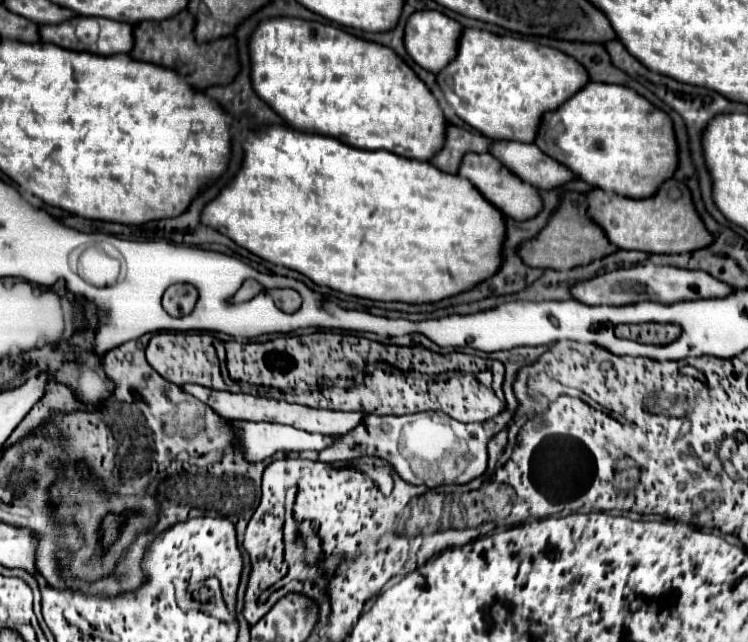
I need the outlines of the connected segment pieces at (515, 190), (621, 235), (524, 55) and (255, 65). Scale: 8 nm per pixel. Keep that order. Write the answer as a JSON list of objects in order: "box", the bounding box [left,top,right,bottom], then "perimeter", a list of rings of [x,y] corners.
[{"box":[458,153,542,221],"perimeter":[[[466,153],[464,159],[460,161],[458,175],[464,179],[470,179],[470,183],[484,195],[484,199],[488,199],[496,209],[500,209],[504,215],[508,215],[512,219],[518,219],[518,221],[530,219],[542,207],[538,189],[534,189],[528,183],[522,183],[522,179],[518,179],[514,173],[510,173],[506,167],[502,167],[502,163],[498,163],[488,153]]]},{"box":[586,181,710,253],"perimeter":[[[674,181],[662,183],[660,191],[648,199],[630,199],[612,193],[604,193],[602,189],[592,189],[586,193],[588,209],[586,215],[598,223],[608,241],[618,249],[636,249],[646,253],[686,253],[710,245],[710,237],[702,237],[702,221],[694,211],[688,189],[682,185],[678,189]]]},{"box":[436,27,588,143],"perimeter":[[[464,27],[458,53],[436,73],[436,83],[454,113],[482,135],[532,143],[542,113],[556,109],[584,87],[588,73],[576,59],[528,37],[494,35],[484,29]]]},{"box":[248,17,446,161],"perimeter":[[[270,17],[260,21],[250,35],[248,53],[252,89],[294,129],[338,137],[338,141],[356,149],[386,149],[418,161],[426,161],[442,149],[446,121],[436,99],[390,47],[364,41],[328,23]]]}]

